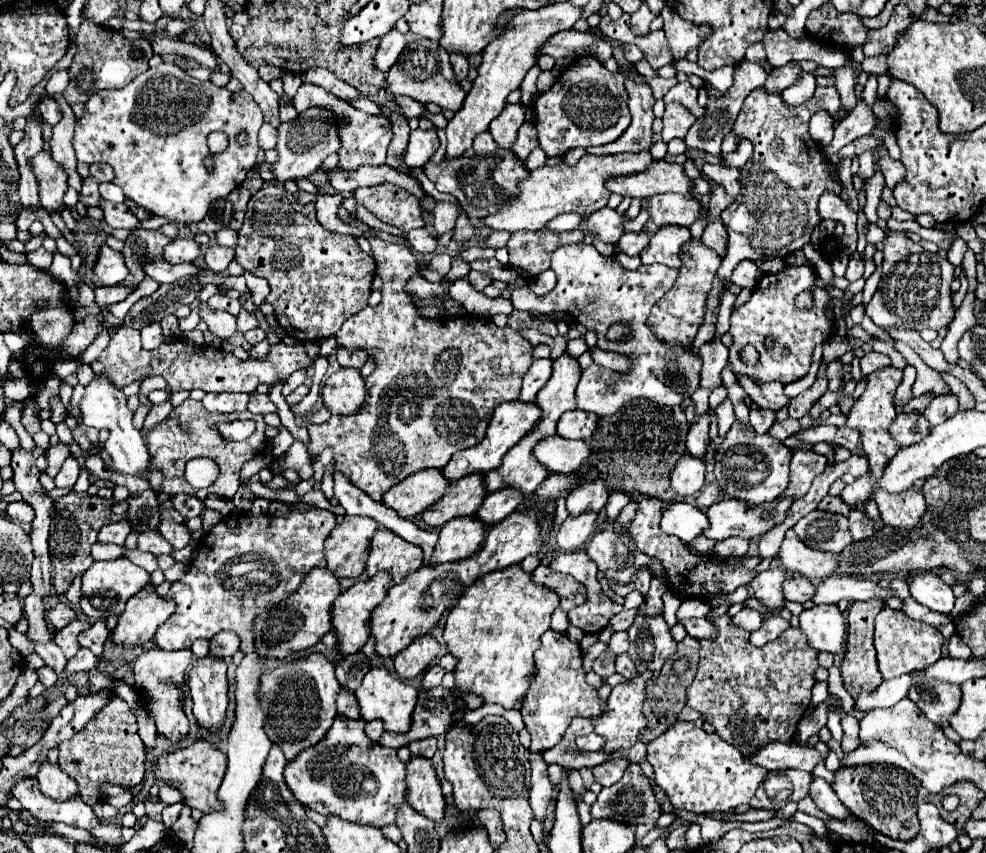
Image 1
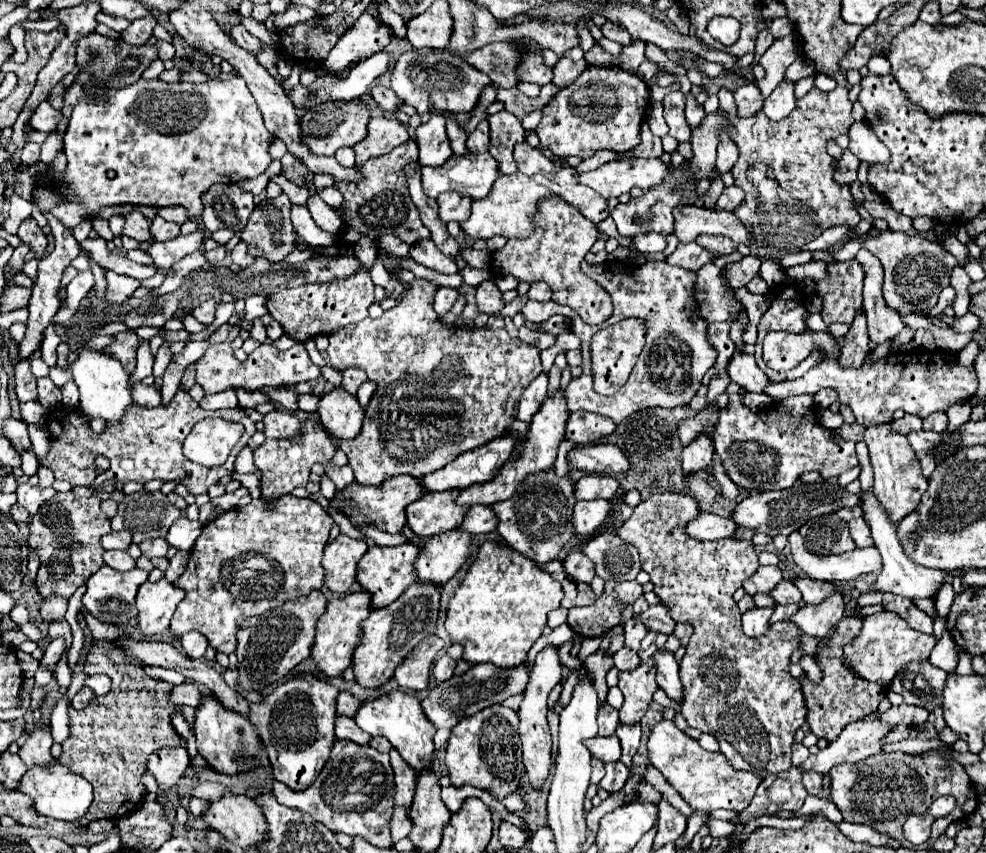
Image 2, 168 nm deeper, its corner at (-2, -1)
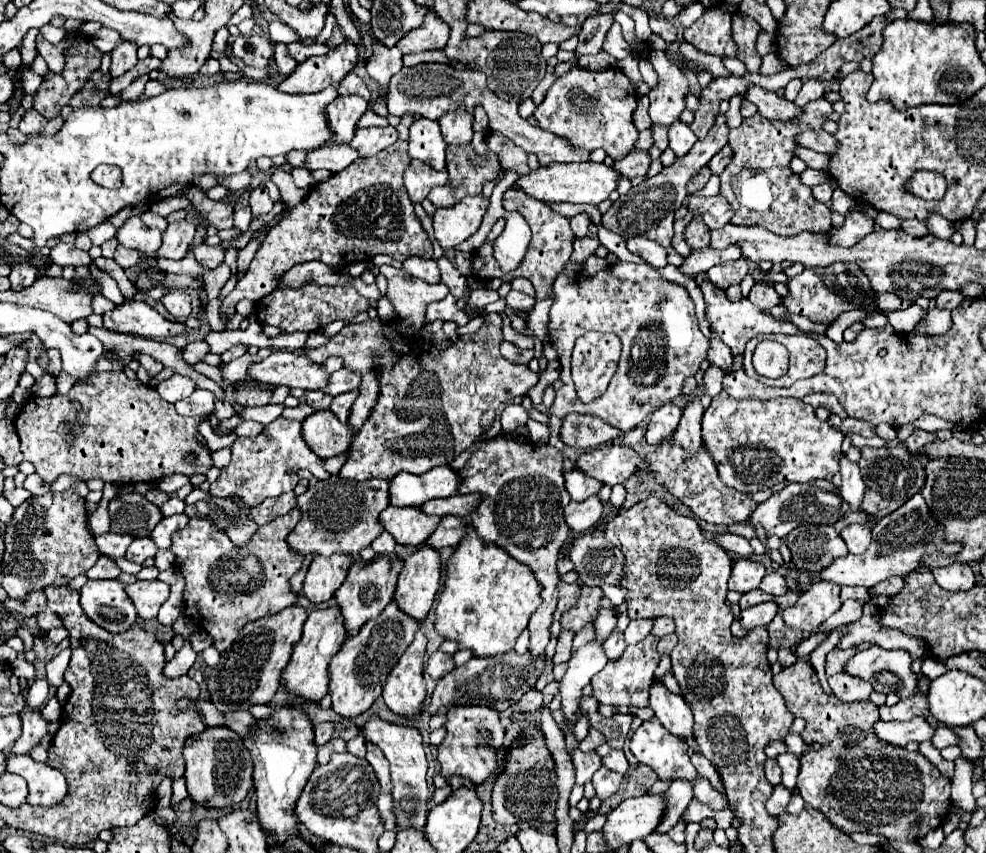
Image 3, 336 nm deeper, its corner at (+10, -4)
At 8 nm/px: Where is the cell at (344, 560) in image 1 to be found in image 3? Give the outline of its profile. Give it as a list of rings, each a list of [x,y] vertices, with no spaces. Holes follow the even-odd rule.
[[[332,554],[328,558],[316,556],[306,572],[302,594],[312,602],[320,604],[334,596],[334,592],[342,586],[348,570],[350,570],[350,556]]]

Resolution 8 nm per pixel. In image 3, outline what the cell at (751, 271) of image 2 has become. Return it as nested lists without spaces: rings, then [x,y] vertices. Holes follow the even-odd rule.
[[[744,258],[736,260],[736,262],[728,262],[728,264],[720,264],[720,266],[714,266],[712,270],[708,270],[708,276],[710,280],[720,286],[720,288],[728,288],[732,284],[740,284],[744,280],[744,276],[748,274],[748,264]]]

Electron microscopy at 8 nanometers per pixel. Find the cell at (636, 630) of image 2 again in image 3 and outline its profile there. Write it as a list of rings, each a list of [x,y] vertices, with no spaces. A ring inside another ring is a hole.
[[[632,620],[630,626],[624,630],[626,644],[638,644],[640,640],[644,640],[650,634],[652,626],[654,626],[654,620]]]

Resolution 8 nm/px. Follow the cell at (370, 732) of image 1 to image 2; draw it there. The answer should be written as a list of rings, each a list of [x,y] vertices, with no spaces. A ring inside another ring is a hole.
[[[338,717],[336,719],[336,739],[350,739],[354,743],[366,745],[370,741],[368,733],[364,733],[354,719],[350,717]]]

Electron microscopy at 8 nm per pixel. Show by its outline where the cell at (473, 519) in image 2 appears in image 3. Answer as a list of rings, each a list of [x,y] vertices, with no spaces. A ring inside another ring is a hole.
[[[444,516],[432,536],[426,540],[426,546],[440,550],[446,546],[456,546],[464,536],[464,522],[456,516]]]

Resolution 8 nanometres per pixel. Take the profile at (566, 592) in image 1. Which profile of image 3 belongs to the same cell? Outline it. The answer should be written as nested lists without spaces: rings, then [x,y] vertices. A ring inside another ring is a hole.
[[[560,581],[558,584],[558,591],[560,594],[558,596],[557,610],[560,610],[560,612],[570,610],[570,608],[576,604],[578,596],[580,596],[580,586],[578,586],[577,583],[568,584]]]

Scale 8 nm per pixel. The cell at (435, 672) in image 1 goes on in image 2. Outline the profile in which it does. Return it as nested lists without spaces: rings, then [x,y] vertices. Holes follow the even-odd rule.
[[[442,655],[442,657],[436,661],[434,669],[432,669],[434,679],[436,679],[438,683],[448,681],[448,679],[452,677],[452,673],[454,673],[454,667],[456,667],[456,661],[452,661],[448,655]]]

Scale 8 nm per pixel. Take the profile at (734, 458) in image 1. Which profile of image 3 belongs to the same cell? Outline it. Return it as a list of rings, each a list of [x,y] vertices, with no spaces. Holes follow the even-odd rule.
[[[720,392],[712,398],[712,404],[706,408],[702,418],[702,438],[706,450],[712,454],[720,480],[746,494],[754,494],[764,488],[772,488],[776,484],[790,484],[790,482],[812,482],[818,478],[832,480],[838,472],[840,464],[840,444],[844,440],[842,432],[828,428],[826,422],[818,420],[814,408],[804,404],[796,398],[776,398],[776,400],[736,400],[730,398],[726,392]]]

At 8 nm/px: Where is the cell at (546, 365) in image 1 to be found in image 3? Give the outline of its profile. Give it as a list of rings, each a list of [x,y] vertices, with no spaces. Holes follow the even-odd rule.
[[[510,404],[510,406],[502,412],[502,418],[500,418],[502,430],[508,432],[508,434],[510,434],[510,432],[516,432],[516,428],[524,426],[526,420],[528,420],[528,412],[524,410],[522,404]]]

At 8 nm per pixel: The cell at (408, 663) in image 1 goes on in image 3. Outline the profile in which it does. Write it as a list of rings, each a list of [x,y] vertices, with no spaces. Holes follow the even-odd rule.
[[[418,630],[410,648],[402,654],[398,664],[386,678],[382,698],[386,706],[404,718],[418,720],[426,698],[426,682],[422,678],[426,636]]]

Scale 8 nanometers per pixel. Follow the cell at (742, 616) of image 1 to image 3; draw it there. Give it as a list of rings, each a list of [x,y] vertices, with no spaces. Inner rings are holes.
[[[770,600],[770,602],[762,602],[762,604],[756,604],[752,608],[742,610],[740,622],[744,628],[752,630],[756,626],[768,626],[776,614],[778,614],[778,604],[774,600]]]

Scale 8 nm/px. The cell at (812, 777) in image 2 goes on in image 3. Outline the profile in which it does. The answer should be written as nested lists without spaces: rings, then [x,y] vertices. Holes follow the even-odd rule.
[[[784,752],[784,754],[780,754],[780,756],[776,758],[776,762],[778,762],[780,770],[782,770],[782,782],[784,782],[784,786],[786,786],[788,790],[794,790],[794,786],[796,786],[796,776],[798,776],[798,772],[800,772],[800,760],[798,760],[798,756],[794,756],[794,754],[790,754],[790,752]]]

